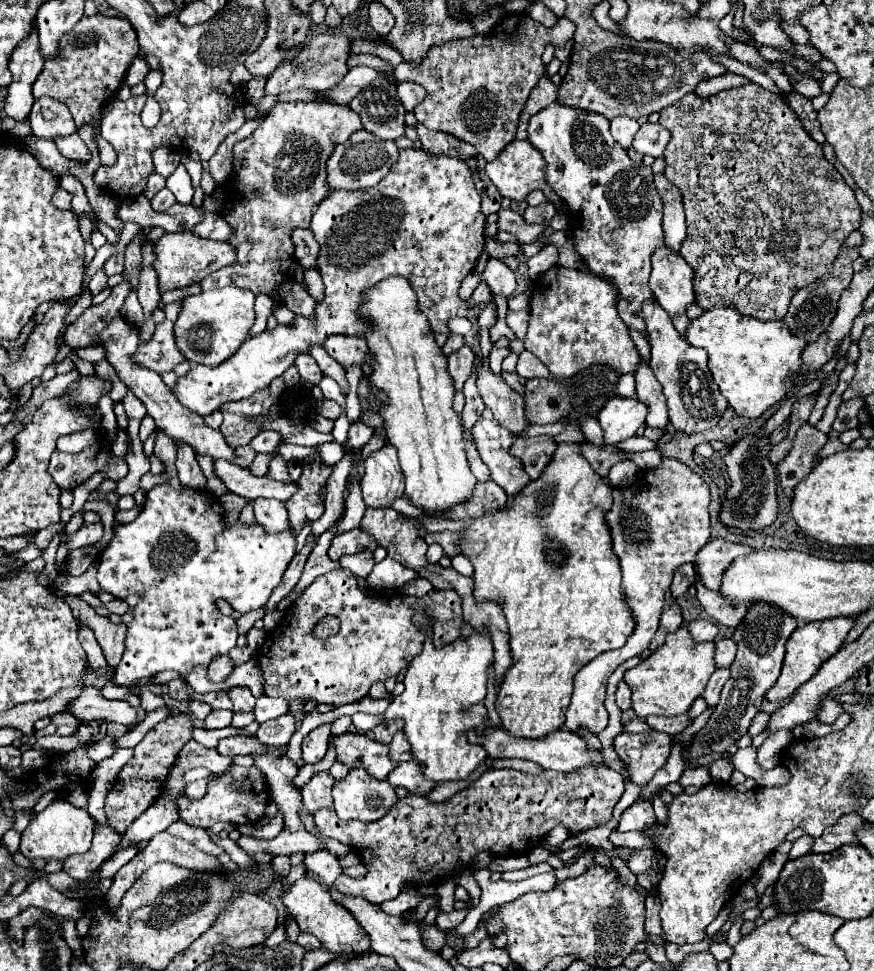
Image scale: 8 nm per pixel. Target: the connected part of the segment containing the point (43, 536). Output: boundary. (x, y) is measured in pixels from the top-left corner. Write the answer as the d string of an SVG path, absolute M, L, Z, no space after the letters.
M64 522L54 524L54 526L48 528L48 530L36 532L36 546L38 546L38 548L46 548L46 546L52 542L52 538L54 538L56 534L60 534L60 532L64 532Z

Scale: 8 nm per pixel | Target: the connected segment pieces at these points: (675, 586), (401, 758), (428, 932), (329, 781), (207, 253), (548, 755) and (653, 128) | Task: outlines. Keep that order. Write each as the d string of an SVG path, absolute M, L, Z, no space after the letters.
M682 564L676 572L674 572L674 580L672 580L672 596L674 598L680 598L692 584L696 582L696 572L694 572L694 566L692 564Z
M402 730L390 742L390 756L396 762L406 762L406 760L412 758L412 752L408 752L408 740L406 740L406 736L404 736Z
M430 926L430 928L422 930L422 936L424 936L424 944L434 952L440 952L442 946L446 944L446 934L442 934L436 926Z
M318 772L310 778L310 782L304 784L302 788L302 802L304 806L314 814L318 808L332 806L332 786L334 786L334 776L330 772Z
M178 232L178 234L164 234L154 244L156 252L156 272L158 272L158 288L160 292L184 288L202 282L214 270L230 266L236 260L236 252L228 242L214 242L206 238L198 238L192 232Z
M488 728L484 736L476 736L470 734L468 736L470 742L480 742L486 750L490 758L522 758L522 760L532 760L536 764L540 764L546 770L558 770L558 772L574 772L580 770L584 766L606 766L606 760L602 756L600 750L592 750L588 748L584 738L578 738L572 732L564 732L564 730L556 730L552 732L552 736L544 736L540 740L532 740L532 738L516 738L512 734L508 734L506 730L492 730Z
M646 122L636 132L632 148L636 148L640 154L650 154L650 156L658 158L664 154L668 140L670 140L670 132L662 124Z

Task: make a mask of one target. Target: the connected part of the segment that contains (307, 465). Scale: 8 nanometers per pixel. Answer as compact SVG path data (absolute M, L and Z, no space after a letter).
M318 452L306 456L300 466L302 476L298 478L298 490L290 500L284 502L294 536L298 536L306 522L316 522L322 516L324 500L320 496L320 490L326 486L326 480L332 474L332 468L322 462Z

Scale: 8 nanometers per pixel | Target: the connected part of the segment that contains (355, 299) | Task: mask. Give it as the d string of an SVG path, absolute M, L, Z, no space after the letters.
M420 148L400 150L400 160L390 168L380 184L356 192L334 190L326 200L320 202L316 214L312 216L312 232L320 244L318 268L326 286L324 300L316 304L316 320L296 316L292 326L276 326L274 330L266 330L254 338L248 338L234 356L216 368L194 366L188 376L178 378L174 388L176 398L192 412L208 416L214 410L220 410L224 402L242 400L252 396L256 390L268 388L274 378L278 378L294 364L296 354L308 352L310 344L322 344L332 334L356 336L358 332L364 332L366 324L356 316L362 292L388 276L406 276L418 296L418 306L426 314L432 332L448 334L448 318L468 314L468 306L464 300L460 300L458 288L462 280L474 270L476 260L486 246L484 228L486 218L480 210L480 194L474 188L472 172L464 160L452 156L430 158L428 152Z

